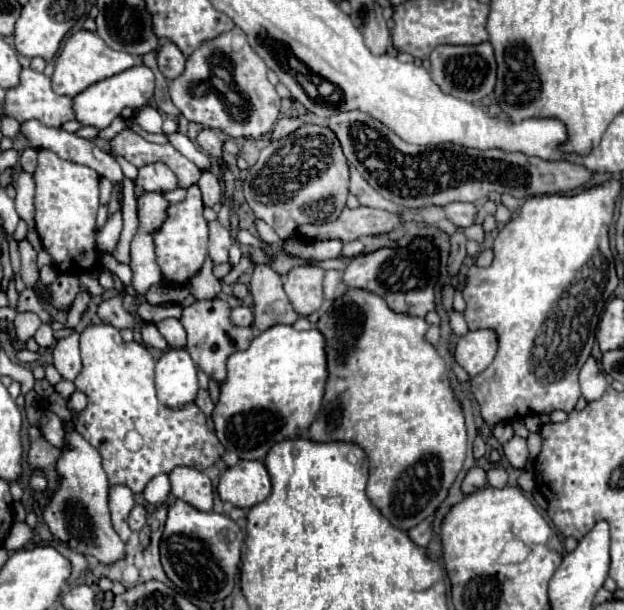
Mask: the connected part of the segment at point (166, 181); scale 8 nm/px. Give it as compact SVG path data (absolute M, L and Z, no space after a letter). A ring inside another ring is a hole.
M152 164L140 168L136 180L136 196L142 192L164 192L176 188L176 176L164 164Z

